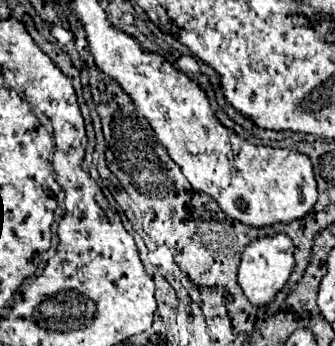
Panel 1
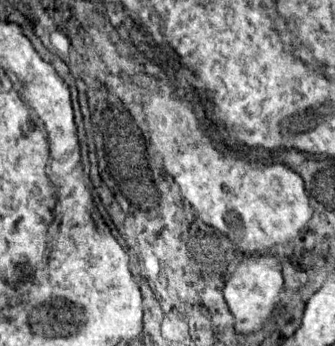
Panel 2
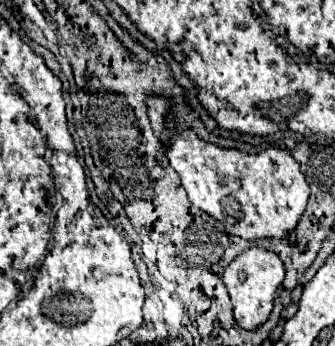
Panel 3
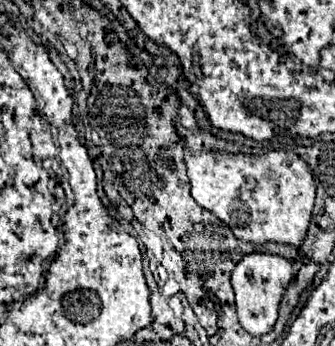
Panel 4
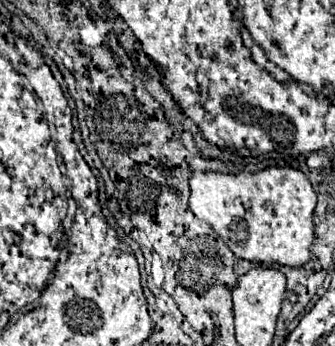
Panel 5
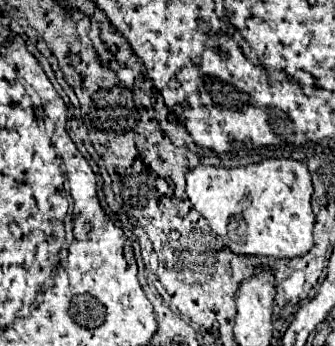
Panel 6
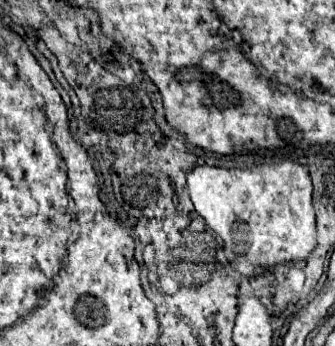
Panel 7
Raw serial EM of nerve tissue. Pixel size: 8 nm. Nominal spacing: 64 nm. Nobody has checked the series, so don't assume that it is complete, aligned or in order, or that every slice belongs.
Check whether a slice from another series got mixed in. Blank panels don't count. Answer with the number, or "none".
none

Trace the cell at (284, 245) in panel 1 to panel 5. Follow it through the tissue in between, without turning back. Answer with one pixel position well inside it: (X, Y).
(258, 299)

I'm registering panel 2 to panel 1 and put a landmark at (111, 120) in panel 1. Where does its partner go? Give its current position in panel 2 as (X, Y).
(106, 129)

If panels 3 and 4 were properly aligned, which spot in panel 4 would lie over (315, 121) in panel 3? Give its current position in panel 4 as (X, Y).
(322, 121)

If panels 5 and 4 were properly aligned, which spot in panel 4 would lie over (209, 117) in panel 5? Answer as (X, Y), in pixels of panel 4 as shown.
(209, 105)

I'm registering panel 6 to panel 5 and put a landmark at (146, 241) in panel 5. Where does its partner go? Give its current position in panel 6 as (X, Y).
(143, 233)

